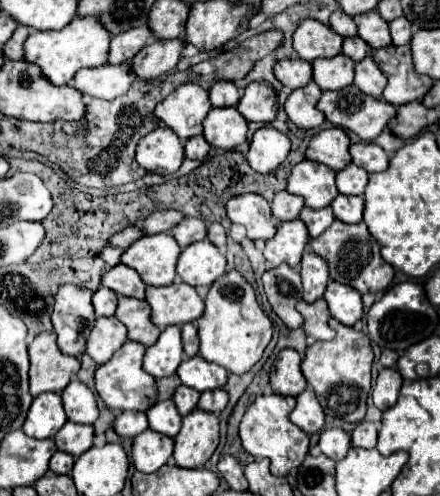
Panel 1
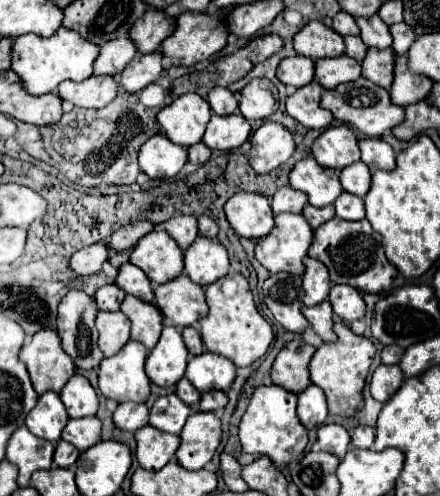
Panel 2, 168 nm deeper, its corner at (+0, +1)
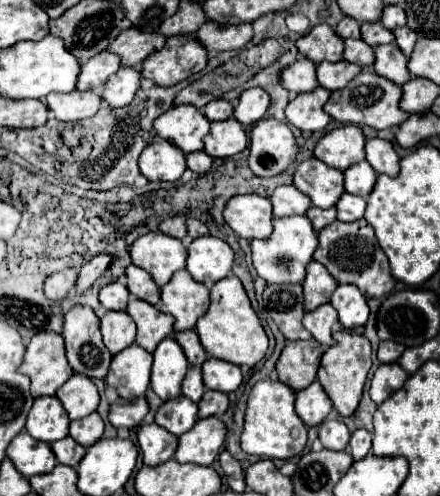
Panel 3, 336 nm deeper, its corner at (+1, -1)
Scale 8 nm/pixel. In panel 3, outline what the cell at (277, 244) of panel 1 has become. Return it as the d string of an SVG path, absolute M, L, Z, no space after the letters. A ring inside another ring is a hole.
M283 217L273 219L273 233L269 239L255 239L251 243L253 249L253 267L257 269L259 277L267 283L303 283L305 267L311 261L313 251L317 249L317 233L313 231L307 217Z

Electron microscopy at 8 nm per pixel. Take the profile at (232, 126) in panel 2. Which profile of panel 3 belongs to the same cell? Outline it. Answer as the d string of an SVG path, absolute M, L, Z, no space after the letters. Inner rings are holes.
M235 117L211 123L211 131L205 137L205 151L211 157L227 159L241 153L245 147L247 147L247 135L243 125Z

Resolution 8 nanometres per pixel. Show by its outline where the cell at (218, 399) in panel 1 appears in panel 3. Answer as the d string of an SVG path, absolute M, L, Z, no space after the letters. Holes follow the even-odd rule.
M205 391L203 399L199 401L199 419L205 419L205 417L221 417L229 407L229 399L225 393L221 391Z

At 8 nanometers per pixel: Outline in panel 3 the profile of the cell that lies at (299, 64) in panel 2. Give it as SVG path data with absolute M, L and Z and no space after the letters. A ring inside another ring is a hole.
M299 57L281 73L281 85L287 91L295 91L295 93L307 93L317 89L319 83L315 77L315 65L309 59Z

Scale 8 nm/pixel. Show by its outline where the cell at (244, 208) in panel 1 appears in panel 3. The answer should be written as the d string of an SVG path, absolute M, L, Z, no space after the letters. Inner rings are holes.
M261 195L231 197L225 211L225 221L243 239L265 239L271 235L271 201Z

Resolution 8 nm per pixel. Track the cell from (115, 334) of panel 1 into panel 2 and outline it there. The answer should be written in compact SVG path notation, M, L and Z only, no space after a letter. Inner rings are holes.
M100 311L96 329L100 333L98 345L106 357L116 355L130 341L130 319L122 311Z

